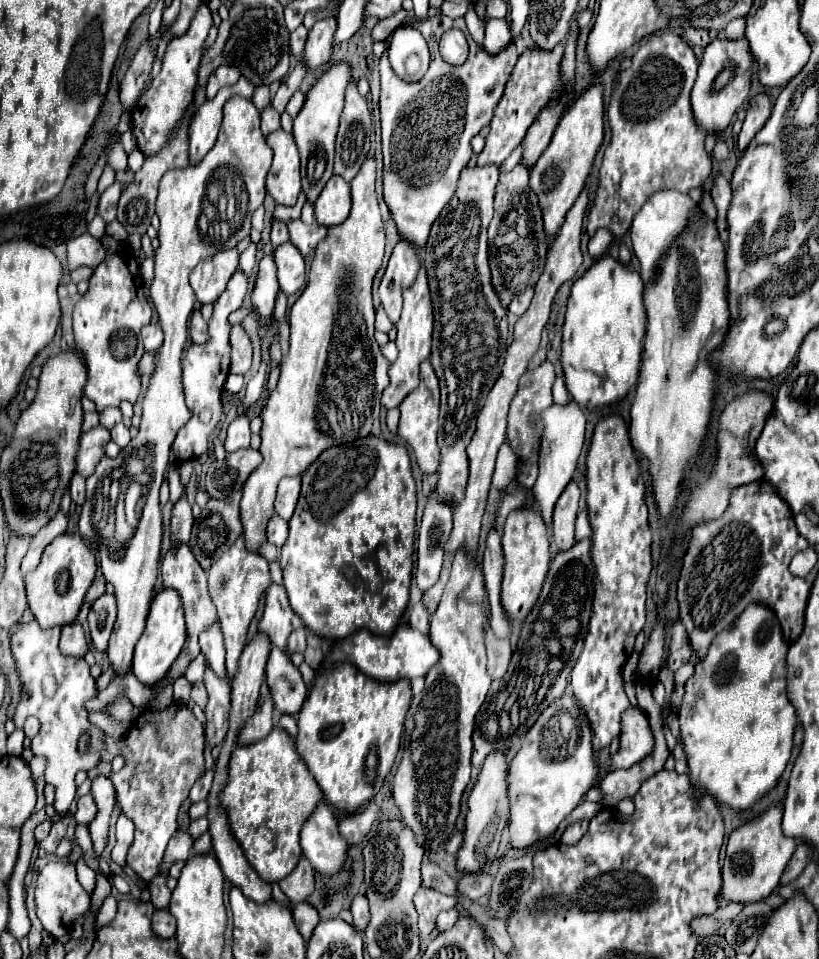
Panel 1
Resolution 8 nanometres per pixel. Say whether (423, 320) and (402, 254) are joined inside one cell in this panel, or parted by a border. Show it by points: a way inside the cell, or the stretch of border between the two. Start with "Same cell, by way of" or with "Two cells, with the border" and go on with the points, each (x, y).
Two cells, with the border (394, 323), (399, 321), (402, 312), (403, 290), (408, 285), (411, 285), (412, 281), (415, 281), (421, 262)

